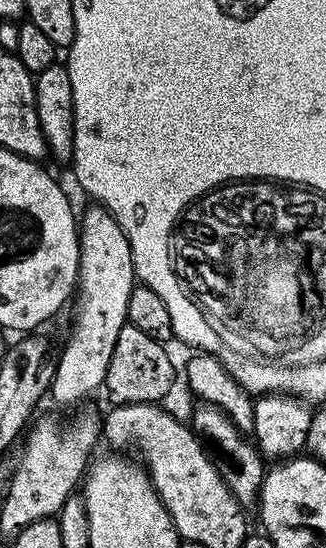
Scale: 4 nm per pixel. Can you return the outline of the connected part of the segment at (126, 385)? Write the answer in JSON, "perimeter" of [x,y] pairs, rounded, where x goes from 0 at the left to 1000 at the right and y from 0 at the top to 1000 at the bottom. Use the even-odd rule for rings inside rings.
{"perimeter":[[[387,593],[362,606],[362,628],[350,628],[350,650],[337,650],[337,672],[319,688],[316,710],[331,712],[340,730],[359,741],[396,741],[414,734],[457,737],[500,735],[500,726],[528,712],[528,695],[546,690],[546,675],[528,670],[528,653],[515,648],[518,633],[448,613],[436,599]]]}

